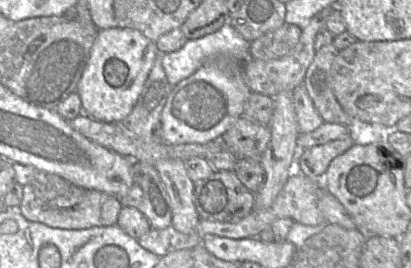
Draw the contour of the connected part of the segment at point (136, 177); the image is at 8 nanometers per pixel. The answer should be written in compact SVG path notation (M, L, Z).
M133 161L133 182L127 193L119 198L122 206L135 207L148 219L151 228L164 229L171 225L171 209L164 185L154 165L141 161Z

